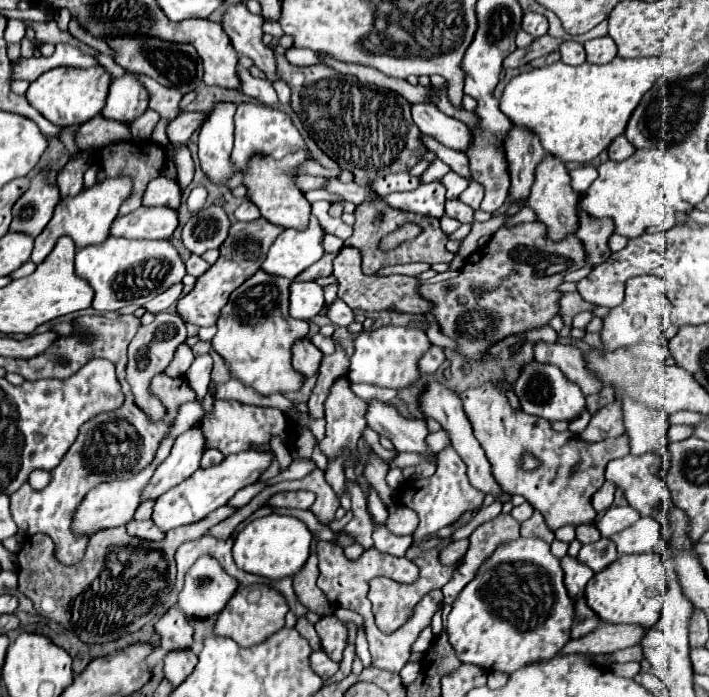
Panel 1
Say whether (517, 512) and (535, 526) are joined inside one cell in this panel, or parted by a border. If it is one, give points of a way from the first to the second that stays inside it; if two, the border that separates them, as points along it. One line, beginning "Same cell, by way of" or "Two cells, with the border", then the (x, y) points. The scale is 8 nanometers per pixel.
Two cells, with the border (521, 524), (524, 521), (527, 521), (535, 513), (535, 510)

